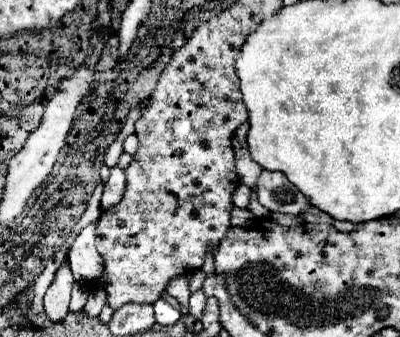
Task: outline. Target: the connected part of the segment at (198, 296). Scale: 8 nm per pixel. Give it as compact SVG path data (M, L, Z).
M196 290L190 294L190 310L192 310L192 316L198 320L202 316L206 308L206 294L202 290Z

